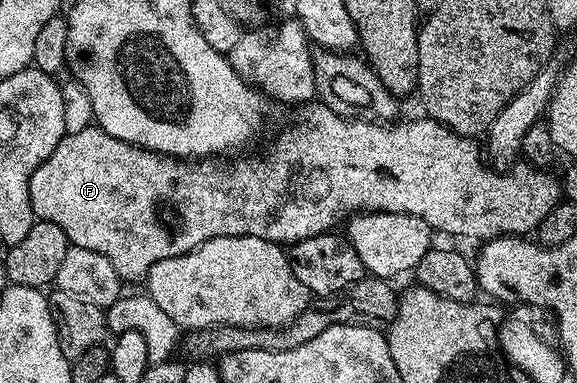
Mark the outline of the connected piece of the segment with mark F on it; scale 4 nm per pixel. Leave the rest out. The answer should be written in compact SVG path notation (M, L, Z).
M308 102L298 109L299 118L304 125L295 126L288 130L279 140L277 146L264 158L261 162L241 162L237 166L229 166L225 170L221 170L215 166L197 166L195 162L188 162L186 159L179 158L176 159L174 156L165 156L162 152L150 152L147 148L141 148L137 144L130 144L129 142L121 142L117 138L113 138L113 134L105 134L105 130L98 126L92 126L81 130L81 134L67 134L64 136L62 142L57 146L57 150L53 150L53 154L49 154L49 158L45 158L45 162L41 162L41 166L37 166L37 170L33 175L31 175L31 181L29 182L29 196L33 202L33 210L35 211L36 217L38 219L44 220L45 222L53 222L57 226L61 226L61 230L65 230L68 241L76 248L84 248L85 250L93 250L97 254L101 254L105 258L109 258L109 262L113 262L113 270L117 270L119 279L124 282L130 282L130 280L139 280L142 281L146 277L148 270L153 267L157 262L161 262L165 258L173 258L174 256L180 256L185 254L189 250L193 250L197 246L201 246L205 242L209 242L213 238L218 236L252 236L253 238L265 238L266 240L272 240L274 244L281 244L284 246L290 246L296 244L299 240L304 240L305 238L313 238L314 236L321 236L332 231L331 228L335 223L340 220L340 222L346 221L348 218L356 215L362 214L365 212L404 212L410 216L416 216L421 218L424 222L429 225L436 233L444 232L447 236L464 236L467 240L479 240L478 242L486 242L489 240L495 239L496 236L522 236L526 237L528 234L534 233L538 229L539 224L545 218L545 214L549 214L549 210L553 210L553 206L557 206L561 202L561 184L558 179L555 180L550 176L550 171L544 170L542 167L535 167L528 162L519 162L514 166L508 167L503 171L496 171L494 167L488 166L485 163L484 153L481 151L480 145L479 148L474 139L469 136L462 136L457 134L452 128L447 128L444 124L438 124L436 120L430 118L422 118L423 120L407 120L404 124L399 124L400 122L372 122L369 120L361 120L358 118L352 118L350 116L338 116L329 106L325 106L321 102Z

